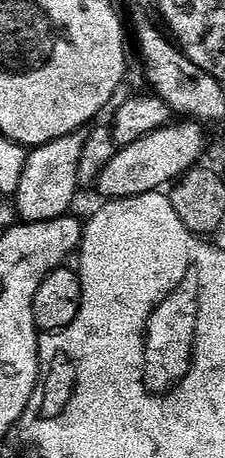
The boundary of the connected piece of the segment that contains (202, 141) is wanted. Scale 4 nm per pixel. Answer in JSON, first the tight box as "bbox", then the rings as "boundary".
{"bbox":[96,119,206,202],"boundary":[[[178,119],[169,125],[136,139],[136,143],[121,146],[118,154],[100,171],[96,190],[102,197],[110,197],[111,202],[128,199],[136,195],[148,195],[173,186],[179,178],[199,164],[202,152],[206,149],[206,133],[199,122],[189,119]]]}

